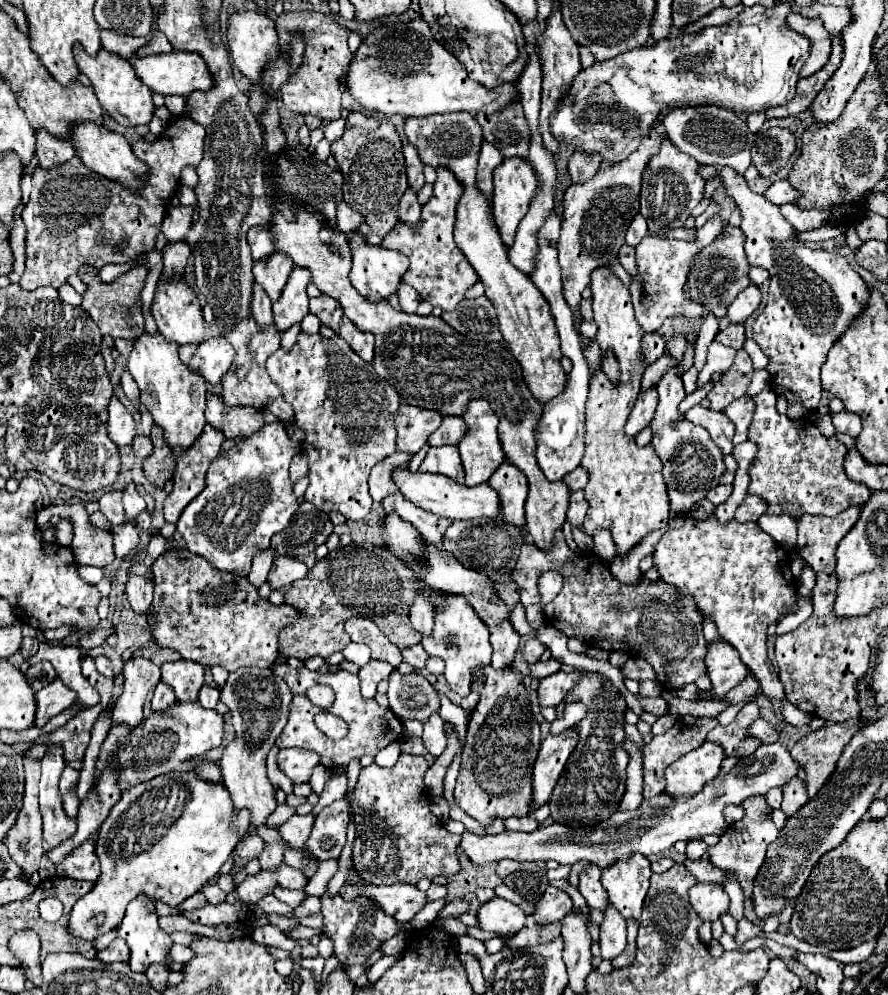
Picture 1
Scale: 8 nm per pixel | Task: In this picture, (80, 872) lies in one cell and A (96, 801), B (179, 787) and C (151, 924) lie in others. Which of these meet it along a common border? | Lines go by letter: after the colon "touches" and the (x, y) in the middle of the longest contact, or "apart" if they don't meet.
A: touches (74, 851)
B: touches (98, 858)
C: apart

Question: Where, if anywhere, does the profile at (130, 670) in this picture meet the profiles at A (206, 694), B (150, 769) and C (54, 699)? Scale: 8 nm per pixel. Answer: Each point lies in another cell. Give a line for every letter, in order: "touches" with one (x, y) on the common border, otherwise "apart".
A: apart
B: touches (129, 725)
C: apart

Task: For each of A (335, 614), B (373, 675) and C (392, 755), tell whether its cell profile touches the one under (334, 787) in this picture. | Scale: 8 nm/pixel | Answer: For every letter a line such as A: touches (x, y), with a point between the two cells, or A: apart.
A: apart
B: apart
C: apart

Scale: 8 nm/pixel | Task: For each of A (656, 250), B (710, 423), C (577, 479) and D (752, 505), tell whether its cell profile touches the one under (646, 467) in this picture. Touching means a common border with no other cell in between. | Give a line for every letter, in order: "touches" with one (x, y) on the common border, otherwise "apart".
A: touches (634, 311)
B: apart
C: touches (587, 473)
D: apart

